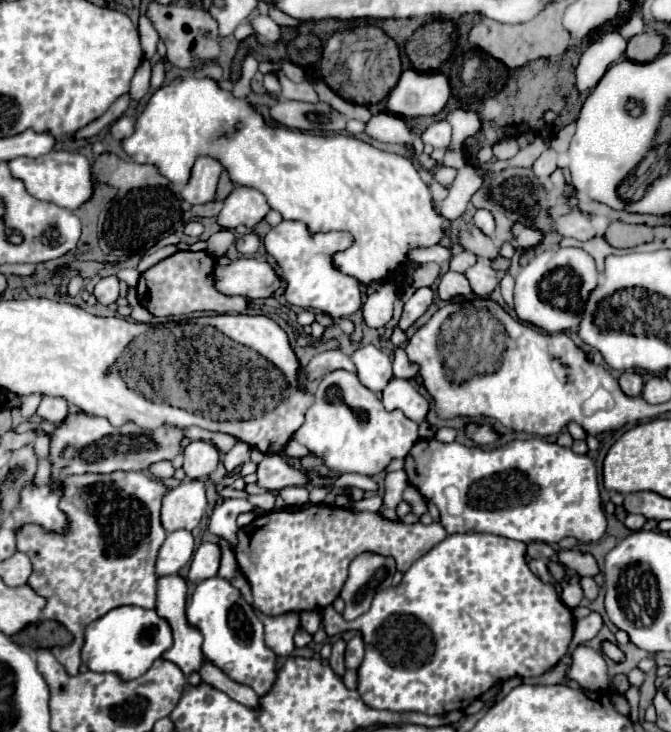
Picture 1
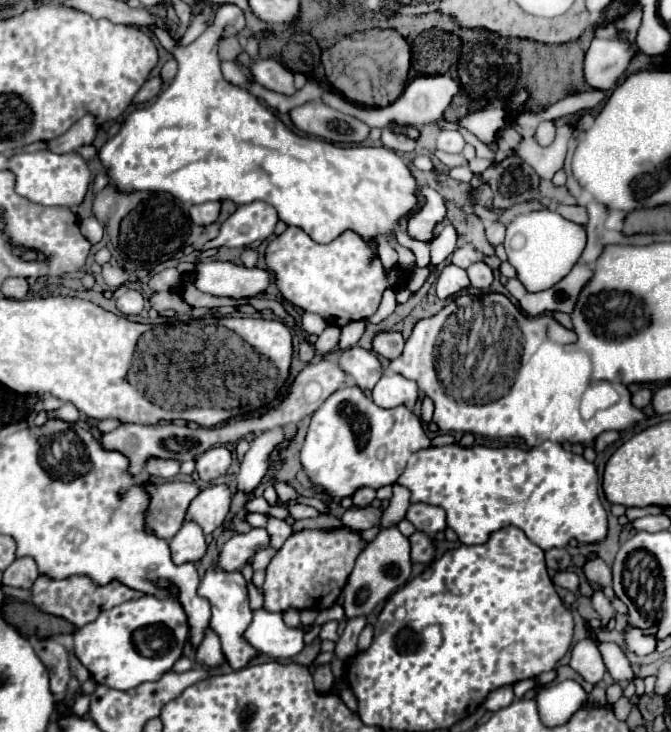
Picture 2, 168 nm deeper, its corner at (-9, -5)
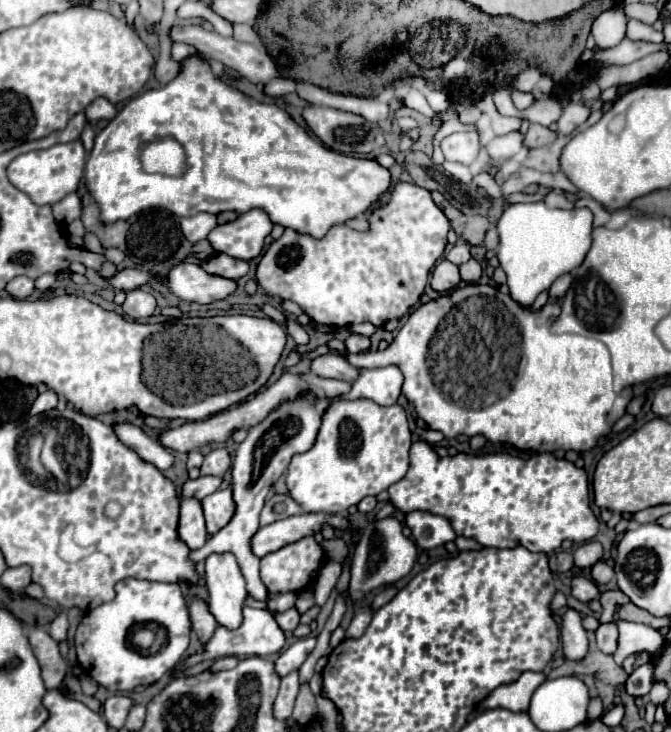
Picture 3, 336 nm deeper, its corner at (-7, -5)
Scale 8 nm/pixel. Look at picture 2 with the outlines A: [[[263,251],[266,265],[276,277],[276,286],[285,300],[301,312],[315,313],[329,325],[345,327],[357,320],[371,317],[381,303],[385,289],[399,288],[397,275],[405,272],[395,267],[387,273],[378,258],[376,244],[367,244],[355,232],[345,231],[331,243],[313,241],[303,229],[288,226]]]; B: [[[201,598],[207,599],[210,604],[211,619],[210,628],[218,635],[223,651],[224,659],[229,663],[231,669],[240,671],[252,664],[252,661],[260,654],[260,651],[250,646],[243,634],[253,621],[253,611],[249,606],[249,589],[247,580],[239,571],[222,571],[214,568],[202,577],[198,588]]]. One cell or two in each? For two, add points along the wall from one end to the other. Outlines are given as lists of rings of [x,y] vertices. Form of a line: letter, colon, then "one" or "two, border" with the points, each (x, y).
A: one
B: one

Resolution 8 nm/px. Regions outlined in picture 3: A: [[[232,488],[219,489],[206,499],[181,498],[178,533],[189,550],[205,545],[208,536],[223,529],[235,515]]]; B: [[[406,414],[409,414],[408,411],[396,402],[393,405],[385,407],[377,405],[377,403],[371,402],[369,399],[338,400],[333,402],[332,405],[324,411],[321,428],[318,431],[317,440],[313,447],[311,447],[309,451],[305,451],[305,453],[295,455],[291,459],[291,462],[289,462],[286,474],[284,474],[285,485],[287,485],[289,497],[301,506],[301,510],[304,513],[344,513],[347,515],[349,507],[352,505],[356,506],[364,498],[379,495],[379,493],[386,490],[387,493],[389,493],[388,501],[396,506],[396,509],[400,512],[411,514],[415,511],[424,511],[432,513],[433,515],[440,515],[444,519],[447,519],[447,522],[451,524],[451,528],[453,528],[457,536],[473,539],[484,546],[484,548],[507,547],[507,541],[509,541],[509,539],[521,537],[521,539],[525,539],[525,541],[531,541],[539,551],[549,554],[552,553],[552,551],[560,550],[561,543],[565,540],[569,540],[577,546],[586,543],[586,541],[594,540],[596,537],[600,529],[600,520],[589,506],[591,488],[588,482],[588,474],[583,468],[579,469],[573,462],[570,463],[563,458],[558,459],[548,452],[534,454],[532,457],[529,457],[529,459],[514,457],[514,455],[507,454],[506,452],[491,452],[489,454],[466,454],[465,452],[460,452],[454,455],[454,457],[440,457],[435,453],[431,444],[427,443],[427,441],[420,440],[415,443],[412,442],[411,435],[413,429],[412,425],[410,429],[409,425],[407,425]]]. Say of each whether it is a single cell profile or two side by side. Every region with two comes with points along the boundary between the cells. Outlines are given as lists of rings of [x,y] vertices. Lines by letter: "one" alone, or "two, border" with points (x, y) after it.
A: two, border (201, 500), (205, 529), (209, 534)
B: two, border (412, 442), (408, 450), (406, 472), (401, 478), (385, 489)

